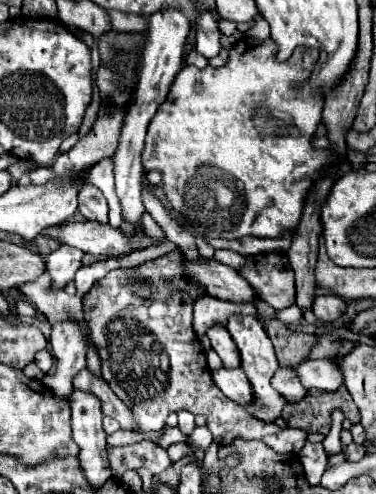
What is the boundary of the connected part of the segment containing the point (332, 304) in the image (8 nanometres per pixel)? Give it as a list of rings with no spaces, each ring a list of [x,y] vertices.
[[[320,294],[312,302],[312,312],[320,322],[334,322],[346,310],[346,302],[332,294]]]

